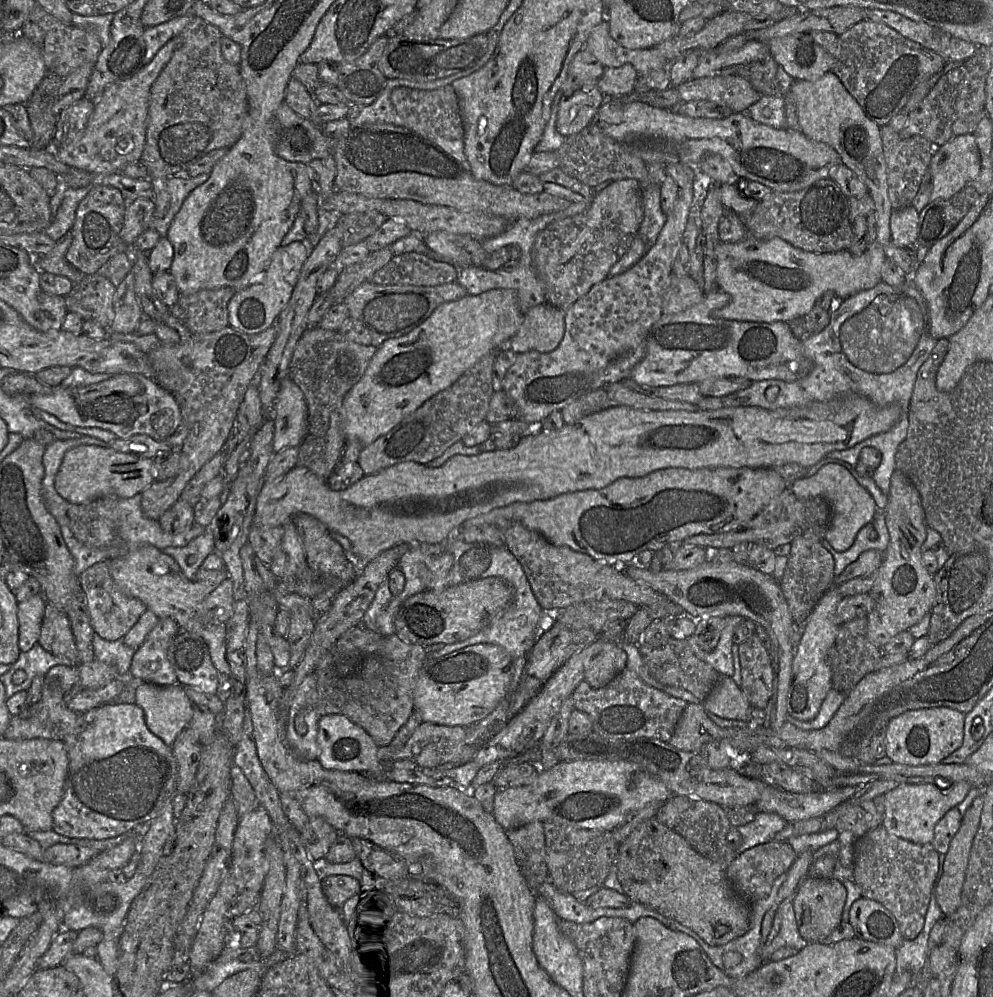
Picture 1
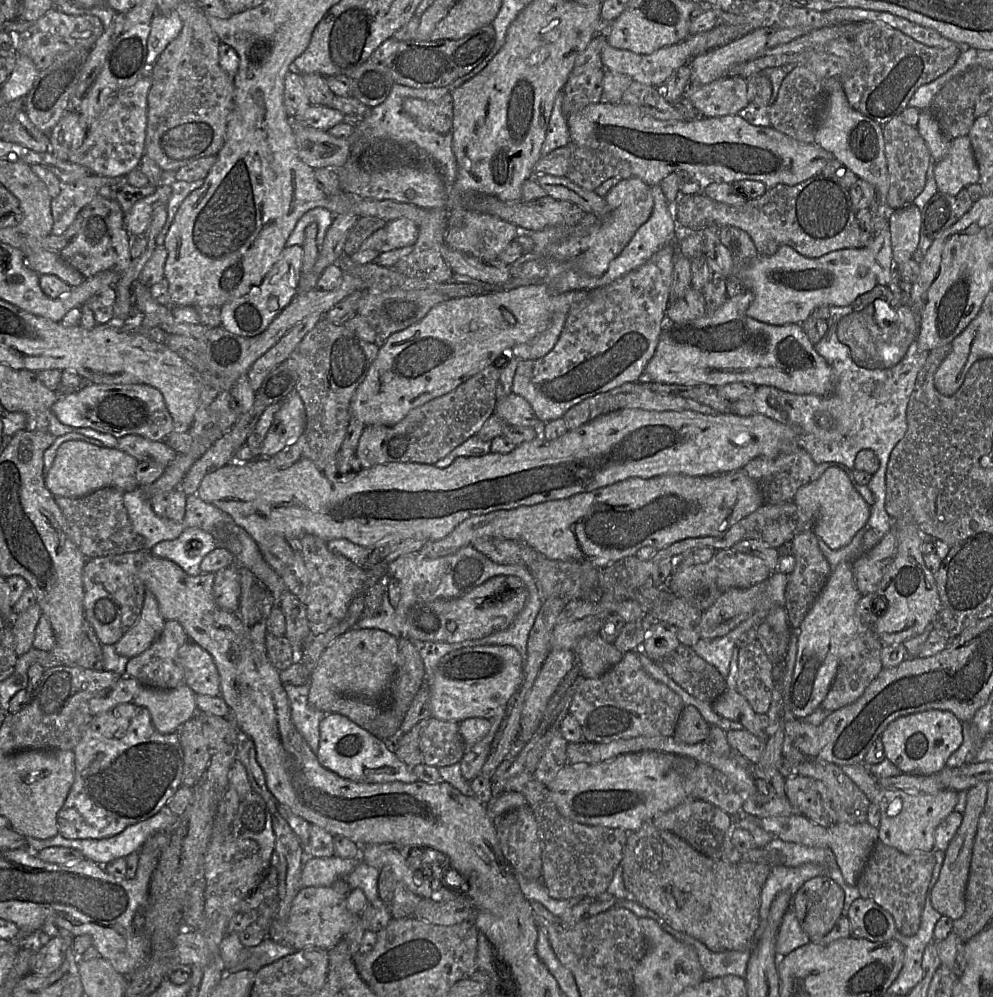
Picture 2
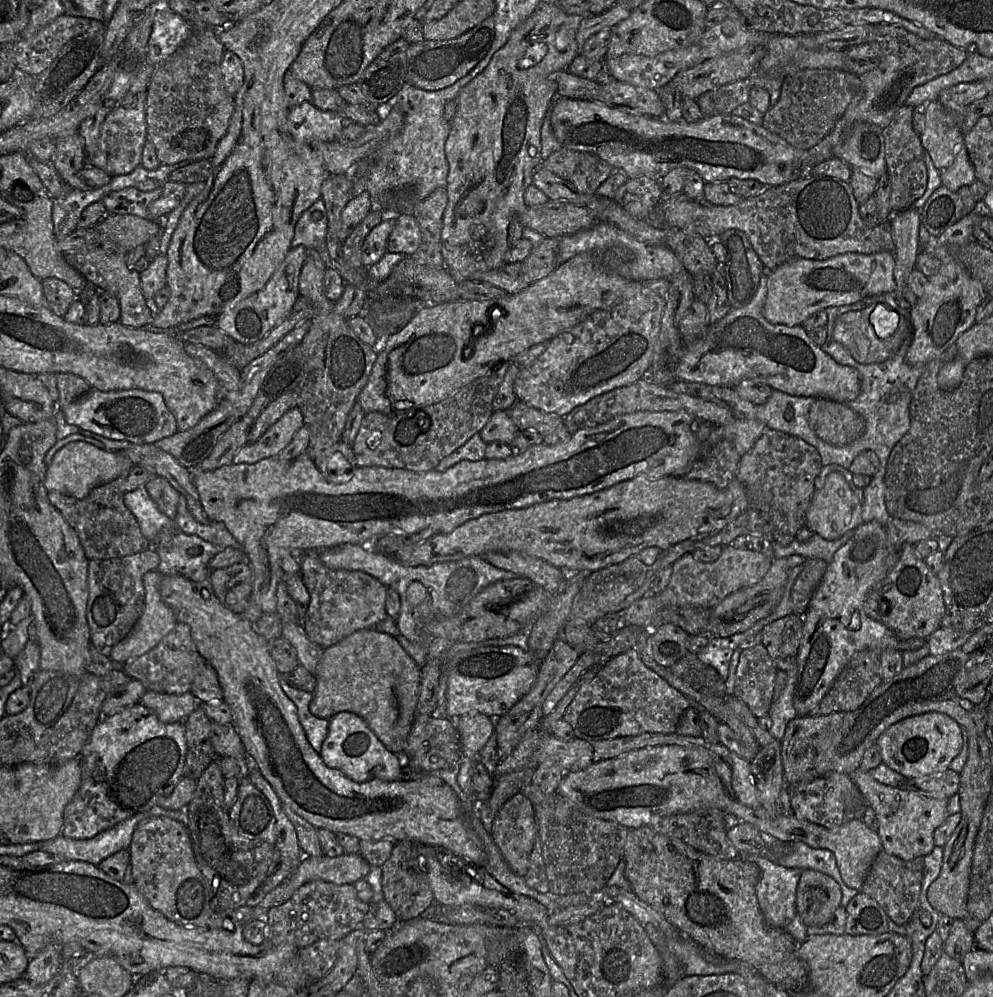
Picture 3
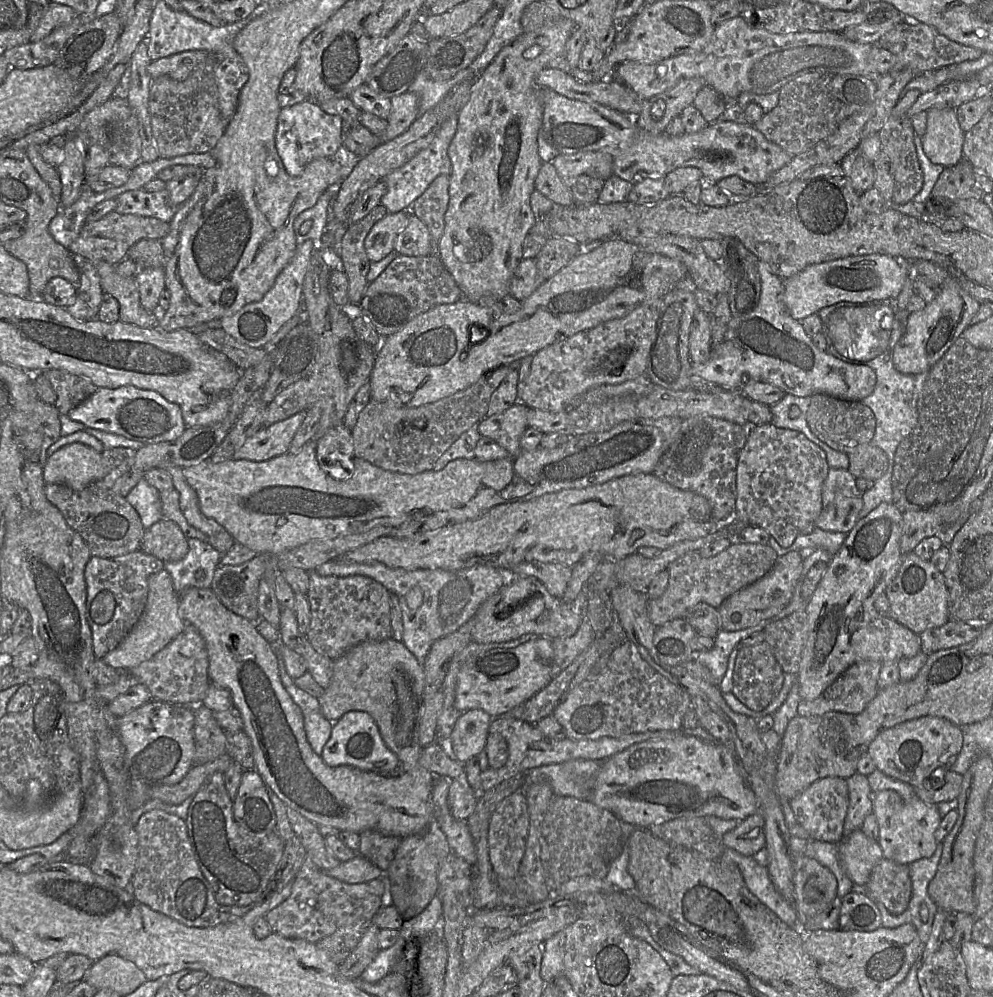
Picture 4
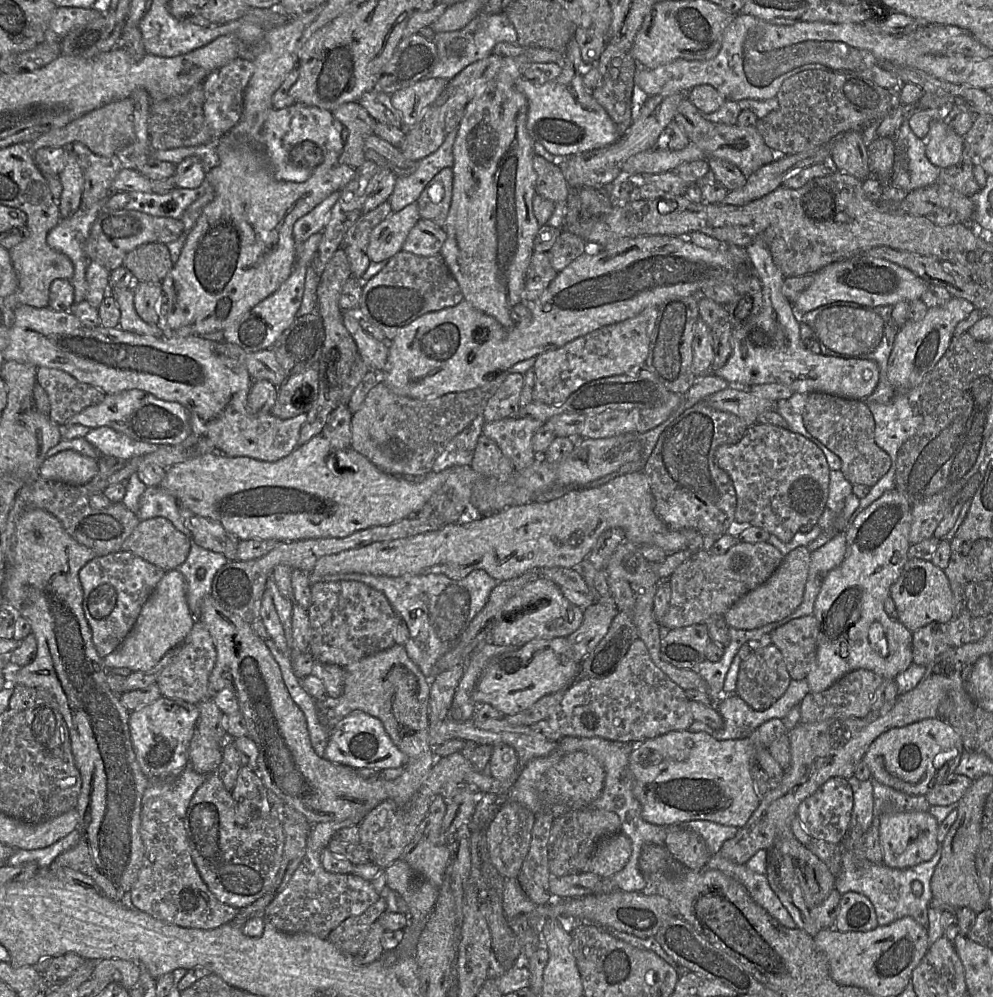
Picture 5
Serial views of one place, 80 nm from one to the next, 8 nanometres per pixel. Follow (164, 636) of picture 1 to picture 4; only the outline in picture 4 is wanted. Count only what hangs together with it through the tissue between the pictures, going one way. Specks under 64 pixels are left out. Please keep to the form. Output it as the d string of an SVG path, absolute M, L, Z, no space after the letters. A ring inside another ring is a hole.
M187 624L167 646L128 672L135 676L140 684L147 686L153 699L195 706L201 703L210 686L208 668L209 657L205 640L194 625Z

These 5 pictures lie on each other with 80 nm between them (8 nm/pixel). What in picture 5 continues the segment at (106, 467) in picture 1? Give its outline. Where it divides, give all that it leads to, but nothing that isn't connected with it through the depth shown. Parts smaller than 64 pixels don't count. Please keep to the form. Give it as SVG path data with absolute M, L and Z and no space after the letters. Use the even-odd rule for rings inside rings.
M64 450L47 457L40 467L40 476L72 485L84 485L98 473L98 460L74 450Z

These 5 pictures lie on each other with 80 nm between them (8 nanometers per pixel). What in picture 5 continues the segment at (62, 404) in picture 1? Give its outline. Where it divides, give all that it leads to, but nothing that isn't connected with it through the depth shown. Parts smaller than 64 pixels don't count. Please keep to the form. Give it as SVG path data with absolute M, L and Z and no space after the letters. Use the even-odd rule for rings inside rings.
M138 389L106 394L101 403L85 408L66 423L67 426L77 424L90 429L110 427L134 440L160 446L179 444L192 433L189 411L182 404L158 399Z

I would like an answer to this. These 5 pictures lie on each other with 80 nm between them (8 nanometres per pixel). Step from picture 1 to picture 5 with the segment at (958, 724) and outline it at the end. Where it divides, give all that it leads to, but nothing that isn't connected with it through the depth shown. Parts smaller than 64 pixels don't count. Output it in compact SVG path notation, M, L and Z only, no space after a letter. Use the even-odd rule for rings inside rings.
M936 717L884 732L870 744L862 760L878 782L909 795L924 796L954 773L963 751L959 733L948 722Z

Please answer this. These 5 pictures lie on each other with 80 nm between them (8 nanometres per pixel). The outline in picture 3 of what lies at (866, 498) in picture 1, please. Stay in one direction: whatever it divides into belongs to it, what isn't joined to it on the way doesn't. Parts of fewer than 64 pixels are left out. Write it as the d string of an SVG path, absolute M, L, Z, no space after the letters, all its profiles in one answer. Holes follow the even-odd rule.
M831 472L820 490L815 490L806 512L806 527L826 540L836 540L847 532L852 532L863 522L862 505L850 489L844 476Z

